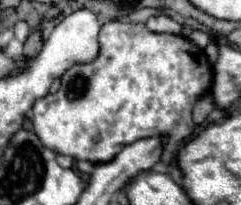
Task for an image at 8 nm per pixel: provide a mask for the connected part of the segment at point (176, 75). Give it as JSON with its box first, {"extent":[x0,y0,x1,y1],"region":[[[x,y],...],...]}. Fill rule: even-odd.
{"extent":[32,20,212,164],"region":[[[118,20],[104,24],[98,40],[100,56],[94,62],[76,64],[62,76],[62,88],[56,94],[48,94],[34,102],[32,126],[36,136],[42,140],[42,144],[46,144],[46,148],[58,154],[98,164],[112,160],[126,144],[148,136],[168,134],[170,140],[164,148],[162,160],[172,160],[178,142],[182,142],[194,130],[190,112],[196,98],[208,92],[212,84],[212,66],[206,62],[204,50],[200,50],[184,36],[156,34],[150,32],[144,24],[124,24]]]}

